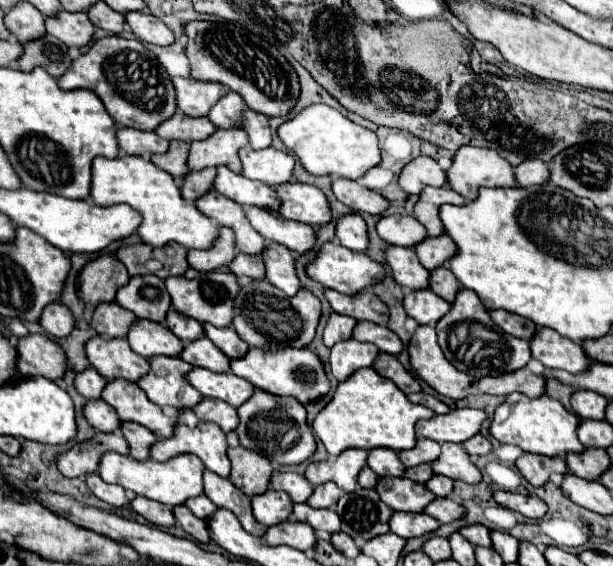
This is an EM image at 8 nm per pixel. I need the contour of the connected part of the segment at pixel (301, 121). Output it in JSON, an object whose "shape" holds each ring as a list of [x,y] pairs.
{"shape":[[[311,104],[295,118],[283,122],[277,130],[279,140],[301,160],[303,168],[315,176],[331,174],[339,178],[359,180],[369,168],[381,162],[377,134],[367,130],[327,104]]]}

